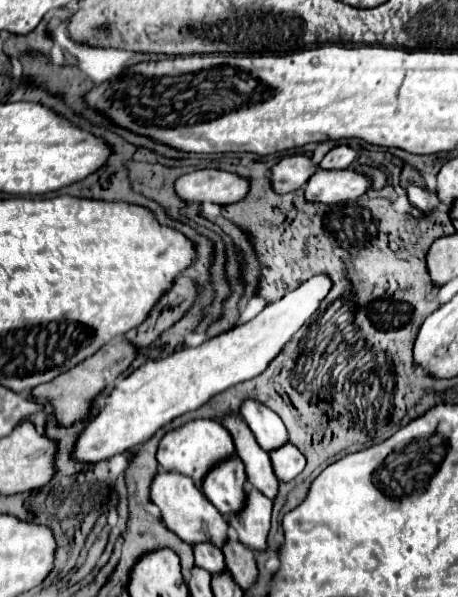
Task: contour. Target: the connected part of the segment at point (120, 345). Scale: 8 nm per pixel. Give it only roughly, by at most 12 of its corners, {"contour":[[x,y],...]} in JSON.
{"contour":[[123,337],[103,345],[45,385],[57,425],[89,413],[97,397],[131,365],[137,349]]}

